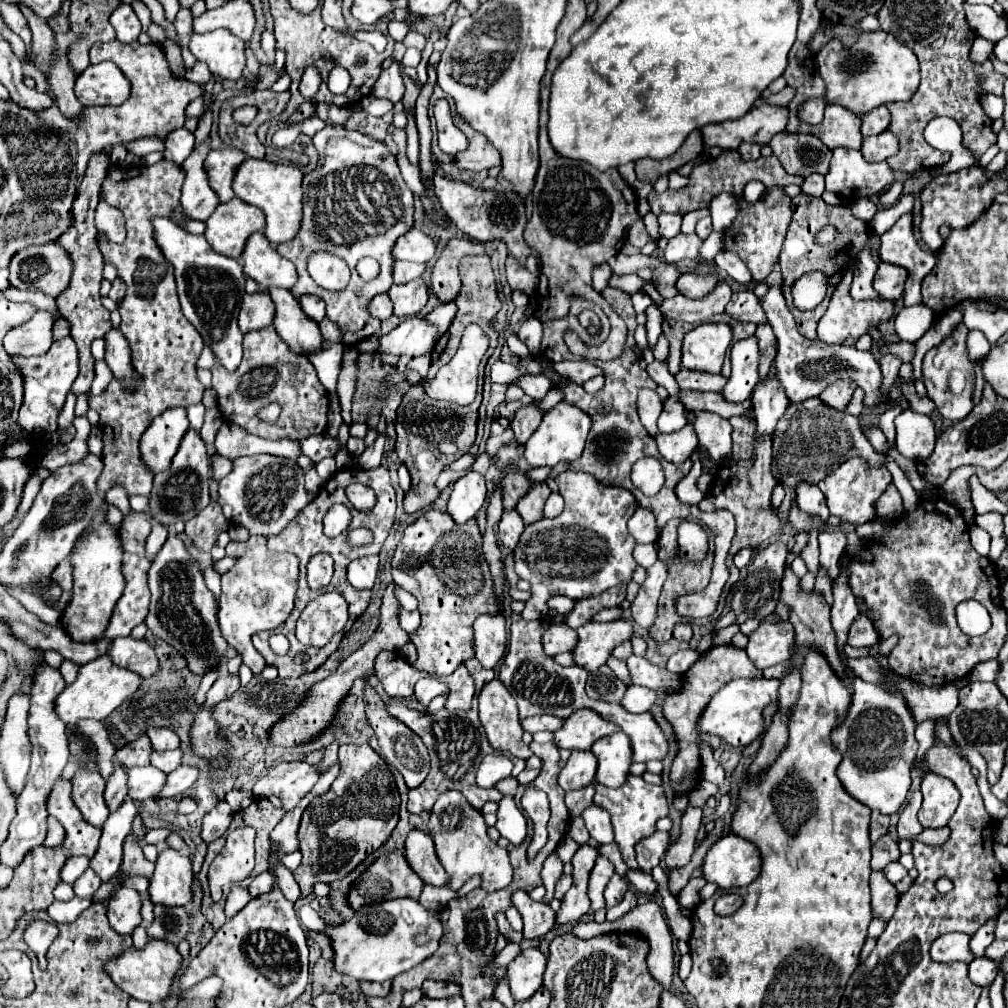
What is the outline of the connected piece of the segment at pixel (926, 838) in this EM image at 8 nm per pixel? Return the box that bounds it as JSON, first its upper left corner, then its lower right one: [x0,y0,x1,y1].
[908,827,950,845]

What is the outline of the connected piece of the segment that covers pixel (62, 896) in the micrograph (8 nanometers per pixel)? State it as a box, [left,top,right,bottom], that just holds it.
[54,883,74,901]

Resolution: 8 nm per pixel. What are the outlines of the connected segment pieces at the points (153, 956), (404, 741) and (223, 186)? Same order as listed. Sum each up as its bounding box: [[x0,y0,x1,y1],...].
[[104,939,182,1003],[364,685,430,789],[204,147,246,203]]

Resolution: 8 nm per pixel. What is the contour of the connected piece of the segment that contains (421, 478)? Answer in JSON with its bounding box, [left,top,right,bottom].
[396,385,480,513]

